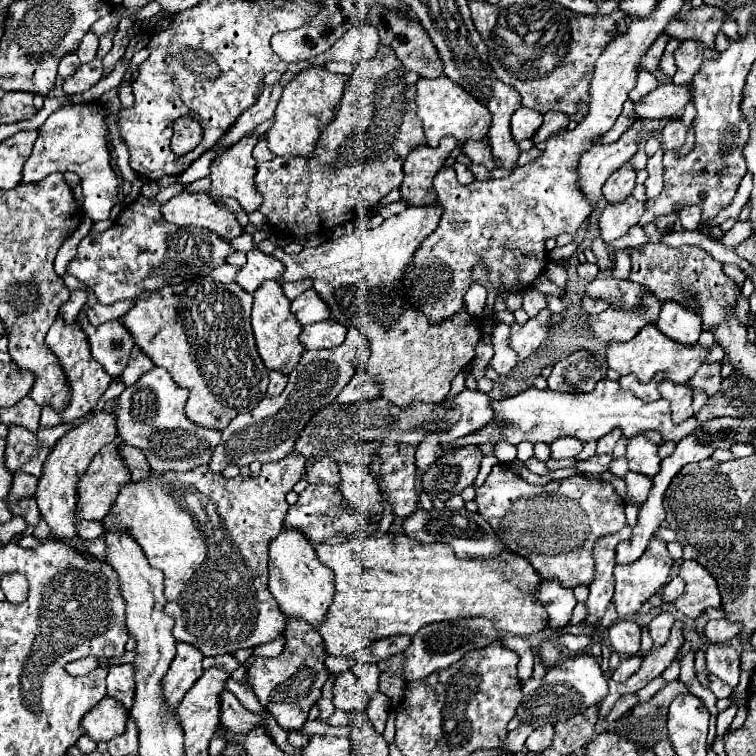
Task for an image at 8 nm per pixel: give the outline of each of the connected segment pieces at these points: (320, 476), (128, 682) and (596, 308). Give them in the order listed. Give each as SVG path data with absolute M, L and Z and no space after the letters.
M329 457L309 463L305 469L305 477L309 483L323 483L323 485L331 485L331 487L339 489L339 469L337 469L335 461L331 461Z
M115 665L109 667L107 673L107 695L121 701L127 709L131 709L133 693L135 693L135 667L133 665Z
M583 297L581 299L581 307L587 315L593 315L593 313L599 313L599 311L605 311L609 305L605 301L599 301L599 299L591 299L591 297Z

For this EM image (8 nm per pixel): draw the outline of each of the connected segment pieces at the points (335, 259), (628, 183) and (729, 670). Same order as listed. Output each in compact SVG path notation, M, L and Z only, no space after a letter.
M437 203L431 207L407 207L403 213L385 219L379 227L373 227L369 231L355 229L355 233L351 235L343 235L319 247L303 249L297 255L287 255L283 253L283 249L273 251L273 255L281 259L285 265L285 273L281 273L279 281L311 279L313 289L329 305L331 317L345 327L361 329L369 337L371 355L365 361L365 369L379 379L381 397L389 399L399 407L407 407L413 401L425 401L425 403L443 401L443 397L447 397L451 389L451 381L455 379L455 375L475 357L475 345L483 335L481 323L475 317L471 317L467 309L443 321L441 325L431 325L427 317L421 311L413 309L399 291L401 275L405 267L411 263L413 253L417 251L421 241L437 229L441 215L443 215L443 207L439 207Z
M631 163L623 165L621 169L617 169L603 185L603 195L607 199L607 203L615 203L615 201L623 201L633 193L635 187L635 169Z
M699 615L697 619L697 633L703 637L703 641L707 643L707 671L713 673L715 677L719 677L723 683L735 687L739 683L739 673L741 673L741 661L739 661L739 653L731 647L731 645L711 645L705 635L703 635L703 627L707 623L707 615Z

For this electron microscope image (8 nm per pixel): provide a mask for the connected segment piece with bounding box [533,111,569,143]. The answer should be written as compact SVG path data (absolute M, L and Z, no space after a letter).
M555 111L545 113L545 115L543 115L543 125L541 125L541 129L535 133L535 139L533 139L533 141L535 141L535 143L545 141L547 137L551 137L551 135L567 129L567 123L569 123L569 119L567 119L565 113L555 113Z

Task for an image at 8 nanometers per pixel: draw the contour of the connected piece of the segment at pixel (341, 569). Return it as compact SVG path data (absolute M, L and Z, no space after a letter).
M405 533L383 535L383 537L365 537L345 541L341 545L323 545L315 547L317 557L335 573L335 599L329 607L329 613L319 627L319 633L325 641L327 653L333 657L351 655L369 647L373 641L409 635L413 637L423 625L455 619L485 617L495 623L501 635L535 635L545 627L545 609L535 599L537 595L537 577L531 563L511 551L505 551L493 559L459 559L451 547L445 543L423 545Z

